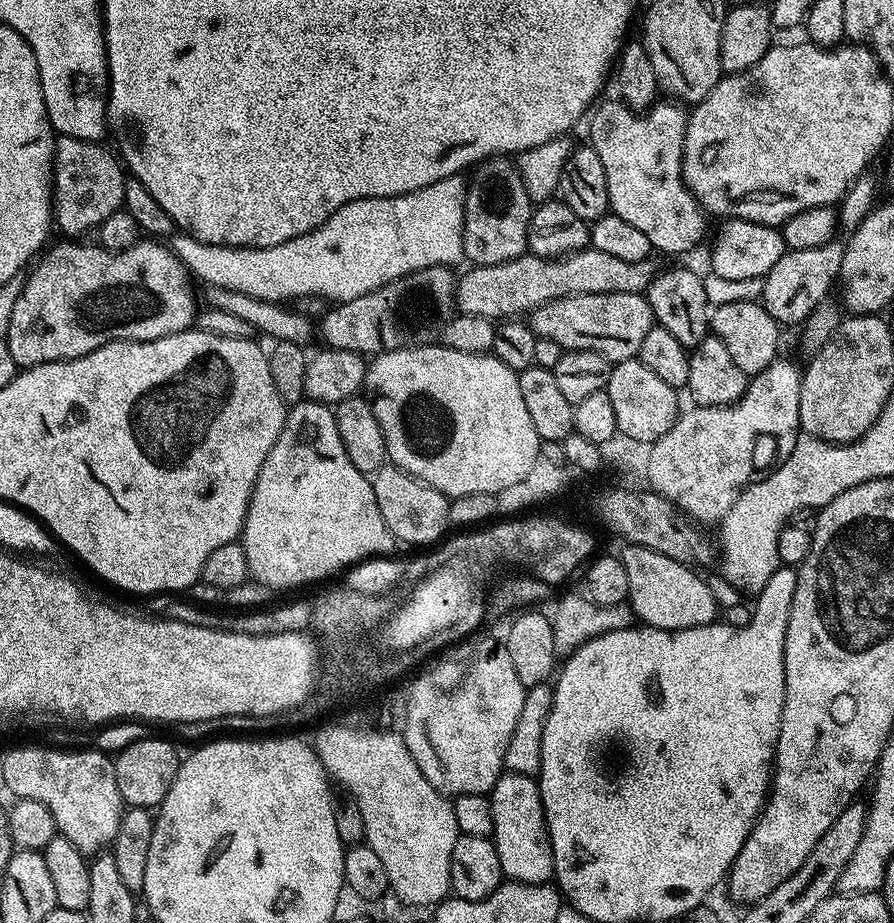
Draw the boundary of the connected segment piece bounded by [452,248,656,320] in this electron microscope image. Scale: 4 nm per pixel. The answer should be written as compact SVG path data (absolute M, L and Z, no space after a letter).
M593 248L584 249L573 256L563 257L559 260L546 260L540 256L525 254L510 263L498 266L482 267L475 265L461 277L457 277L453 285L452 304L458 314L474 314L494 320L503 316L514 316L518 310L529 311L540 303L551 300L554 297L572 295L574 293L647 293L649 286L656 277L656 270L652 262L639 260L636 263L625 262L622 258L611 257Z

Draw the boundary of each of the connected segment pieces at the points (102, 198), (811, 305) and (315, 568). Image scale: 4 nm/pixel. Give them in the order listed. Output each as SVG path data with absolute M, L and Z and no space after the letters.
M60 136L56 142L56 158L54 161L54 224L65 232L65 237L80 238L83 232L99 229L103 220L121 207L120 199L124 196L125 169L121 161L103 143L94 140L83 140L73 136Z
M836 242L814 250L785 251L784 256L774 262L768 275L764 277L762 303L770 318L774 318L781 326L800 326L819 304L829 299L828 291L831 288L833 291L834 281L839 277L843 253L843 247Z
M305 399L303 403L287 409L282 434L278 434L278 440L266 454L252 483L248 509L238 537L249 577L269 590L316 584L335 572L343 573L360 561L387 557L393 551L391 548L398 544L386 522L382 522L371 479L350 462L350 454L346 454L346 446L342 446L342 438L338 438L335 411L315 400Z

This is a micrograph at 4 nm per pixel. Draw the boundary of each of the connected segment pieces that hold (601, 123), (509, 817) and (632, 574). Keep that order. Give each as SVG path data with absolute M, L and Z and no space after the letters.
M608 100L597 103L592 121L591 116L587 121L587 143L606 169L611 215L642 230L657 253L690 251L703 238L706 221L680 175L684 132L688 128L686 112L683 107L668 104L657 103L645 116L639 116L624 103Z
M505 771L492 787L490 799L494 814L492 841L498 850L505 877L536 885L547 883L554 874L553 848L537 777L527 776L522 772Z
M628 544L626 550L625 564L630 583L628 602L639 621L647 627L670 630L696 628L715 621L717 604L705 579L692 572L689 565L641 544Z

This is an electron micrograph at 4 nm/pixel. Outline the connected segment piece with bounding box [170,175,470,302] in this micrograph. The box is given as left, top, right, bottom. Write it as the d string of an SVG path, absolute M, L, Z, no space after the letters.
M463 175L442 178L430 186L426 186L420 192L407 192L401 196L383 196L382 198L362 198L334 210L322 226L302 234L298 238L290 238L278 246L266 246L265 248L235 248L226 244L208 244L205 240L200 240L196 236L187 234L176 234L173 240L170 240L170 247L176 256L179 257L189 271L199 280L205 280L208 284L213 284L216 288L221 288L221 293L237 292L238 294L249 295L250 298L256 298L266 301L291 302L298 295L318 295L324 297L328 302L343 302L362 298L362 294L370 294L390 282L394 282L403 276L409 276L411 272L420 272L424 268L442 268L445 266L456 266L464 260L464 200L468 197L470 189L469 181Z

